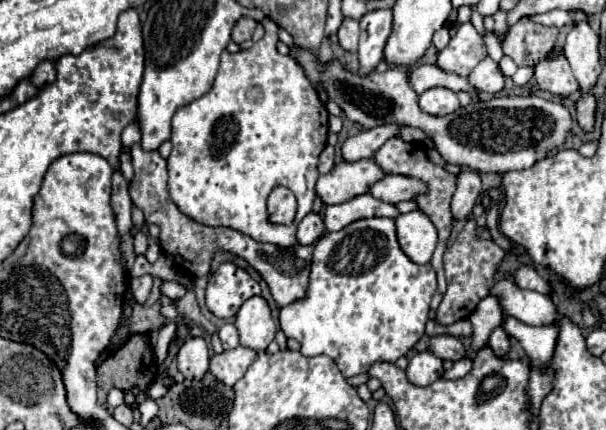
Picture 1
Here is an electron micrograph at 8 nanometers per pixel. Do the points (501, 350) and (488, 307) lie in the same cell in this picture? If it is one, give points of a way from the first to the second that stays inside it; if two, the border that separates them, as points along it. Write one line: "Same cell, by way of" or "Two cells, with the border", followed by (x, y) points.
Two cells, with the border (487, 346), (486, 343), (488, 342), (488, 337), (491, 335), (491, 332), (493, 332), (495, 328), (498, 328), (500, 325), (502, 325)

